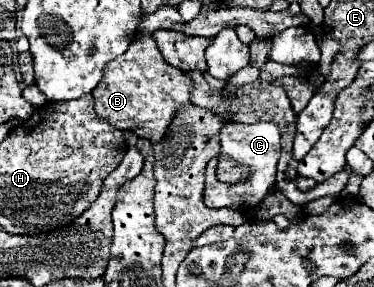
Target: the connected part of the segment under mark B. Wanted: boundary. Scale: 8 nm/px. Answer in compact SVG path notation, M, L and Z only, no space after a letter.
M138 36L132 46L116 58L116 62L110 62L104 68L104 78L92 96L94 110L100 120L106 120L118 130L132 130L136 136L156 144L162 140L176 110L190 102L190 92L192 82L182 70L176 70L164 62L154 38Z

